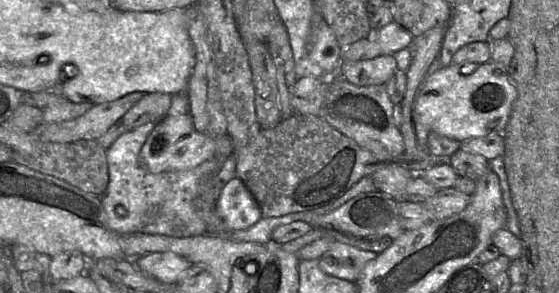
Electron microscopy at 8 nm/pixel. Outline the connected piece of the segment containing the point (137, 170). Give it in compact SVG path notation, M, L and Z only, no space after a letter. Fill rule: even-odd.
M148 122L129 130L106 150L109 183L100 197L104 208L104 225L119 235L138 233L142 228L147 234L163 234L178 238L206 234L205 223L197 215L193 200L203 177L219 169L225 160L212 158L191 169L157 174L149 172L140 161L140 151L158 123ZM119 205L127 209L127 217L117 215L116 207Z

